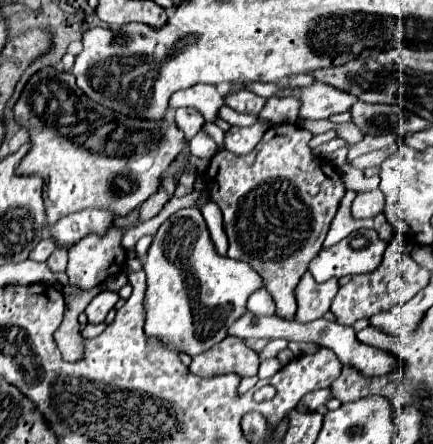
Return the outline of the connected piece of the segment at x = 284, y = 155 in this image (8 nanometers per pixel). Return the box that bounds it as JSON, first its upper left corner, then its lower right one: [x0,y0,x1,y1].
[204,124,346,320]

